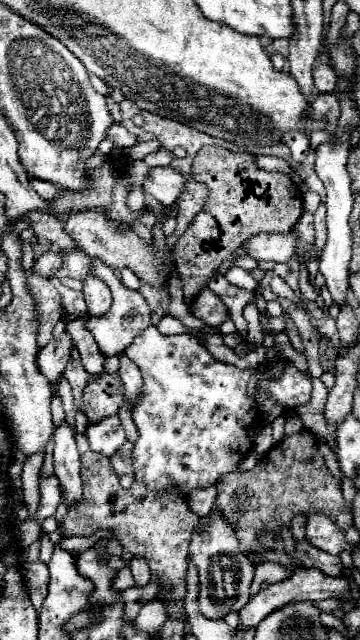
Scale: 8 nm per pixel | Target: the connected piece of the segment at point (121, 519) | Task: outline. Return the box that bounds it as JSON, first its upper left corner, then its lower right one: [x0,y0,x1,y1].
[64,435,200,615]

